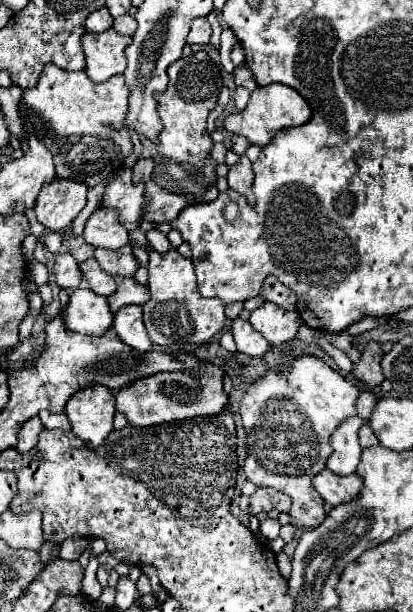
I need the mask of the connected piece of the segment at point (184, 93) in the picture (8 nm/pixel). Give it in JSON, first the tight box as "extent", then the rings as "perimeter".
{"extent":[133,50,221,222],"perimeter":[[[199,50],[187,58],[179,58],[167,70],[169,86],[163,94],[155,94],[157,112],[163,122],[159,142],[151,142],[141,136],[145,162],[153,162],[153,170],[133,168],[133,184],[143,180],[147,206],[143,208],[143,220],[147,222],[169,222],[189,204],[205,204],[217,198],[215,166],[211,156],[213,140],[207,134],[207,116],[215,108],[221,82],[221,72],[207,52]]]}

